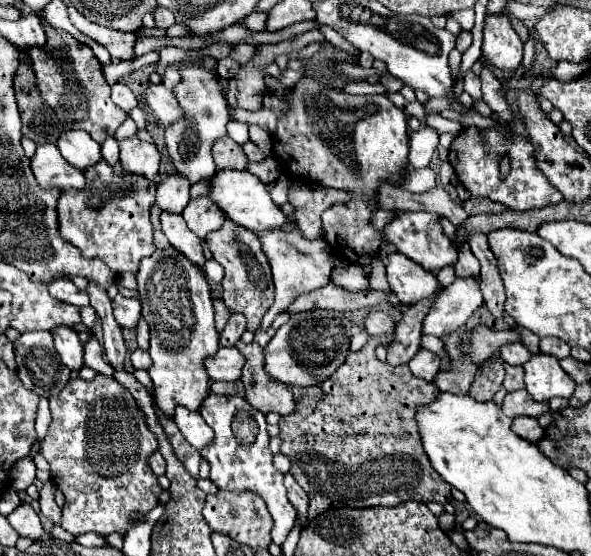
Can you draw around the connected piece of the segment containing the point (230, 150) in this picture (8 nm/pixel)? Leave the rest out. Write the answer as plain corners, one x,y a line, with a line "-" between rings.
225,136
223,140
217,140
213,144
213,158
215,158
217,168
245,170
249,164
243,148
237,142
233,142
229,136

